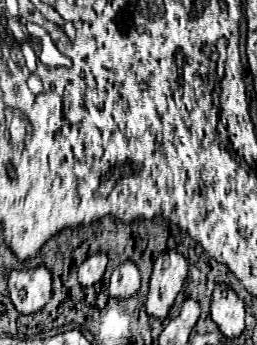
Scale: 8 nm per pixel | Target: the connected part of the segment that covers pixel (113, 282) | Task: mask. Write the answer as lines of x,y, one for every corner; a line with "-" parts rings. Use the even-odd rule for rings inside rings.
124,261
112,273
108,293
116,299
130,299
140,291
140,271
132,261

